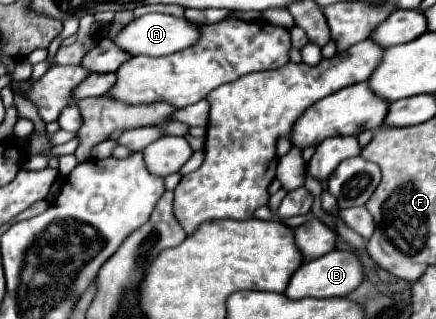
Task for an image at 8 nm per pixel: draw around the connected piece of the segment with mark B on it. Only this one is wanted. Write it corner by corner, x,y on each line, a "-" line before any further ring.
333,250
321,258
315,258
311,262
301,264
301,268
293,274
285,294
289,298
331,298
331,296
349,296
361,282
363,282
363,264
357,258
355,252
345,250

